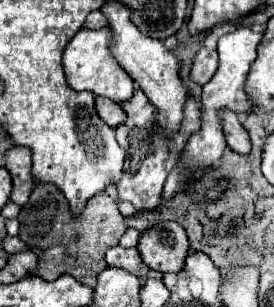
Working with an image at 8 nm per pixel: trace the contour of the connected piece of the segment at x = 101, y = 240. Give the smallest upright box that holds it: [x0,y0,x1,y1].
[20,183,126,287]

